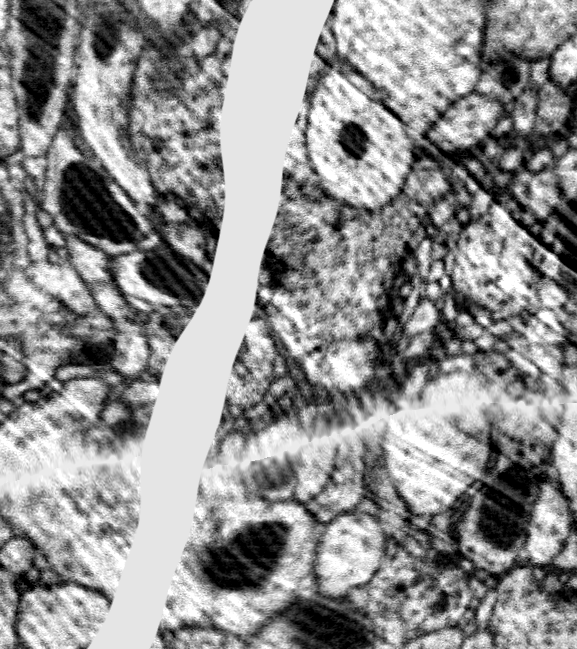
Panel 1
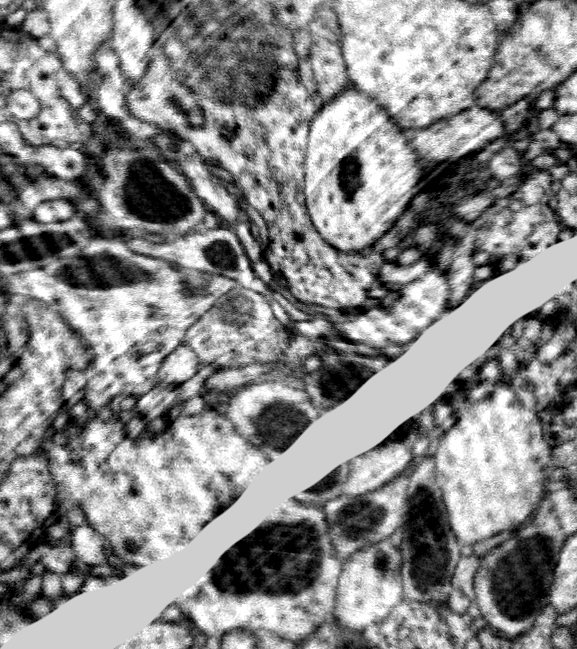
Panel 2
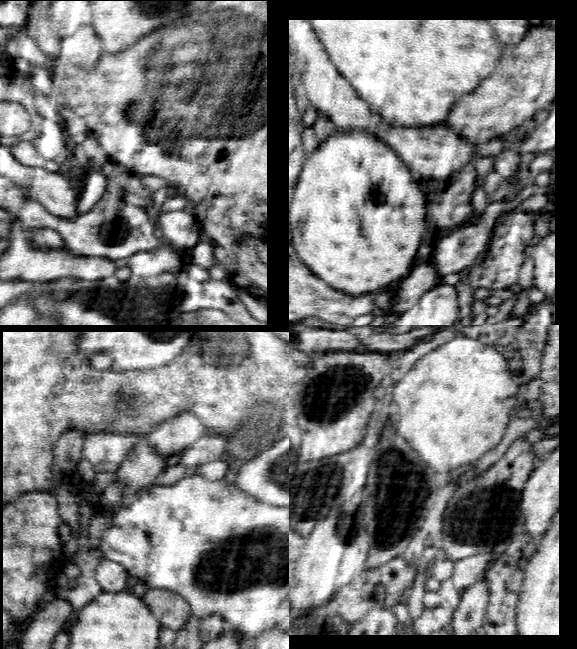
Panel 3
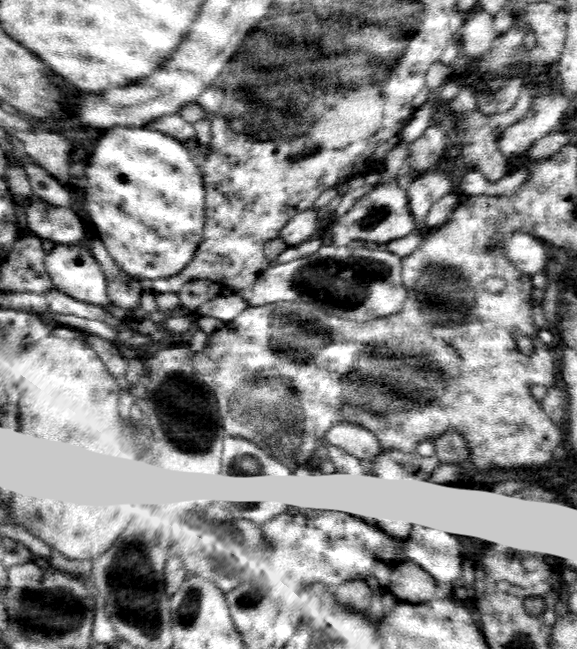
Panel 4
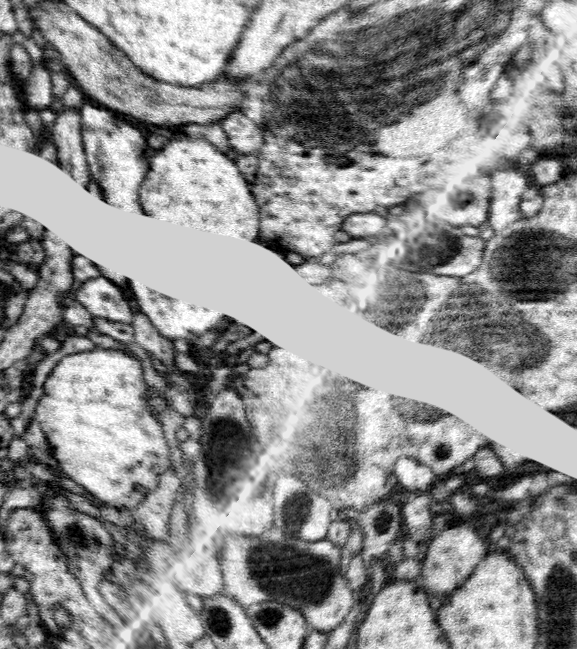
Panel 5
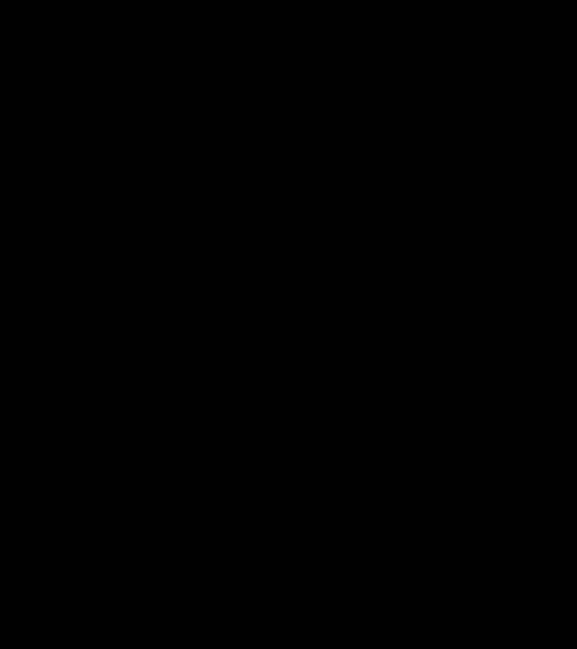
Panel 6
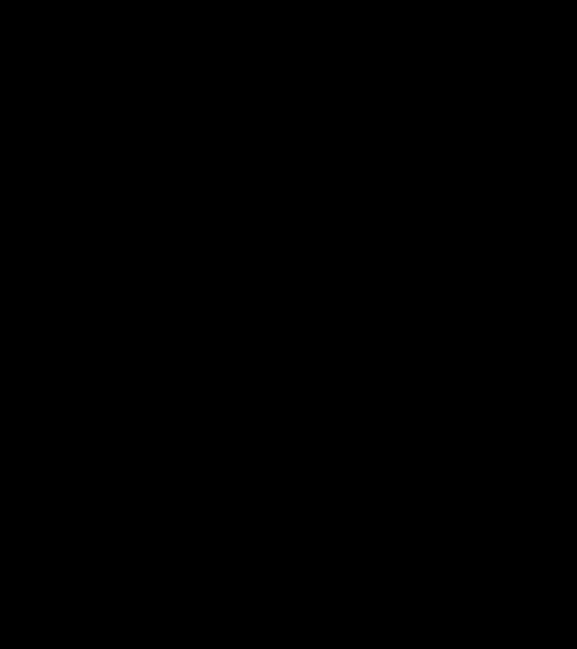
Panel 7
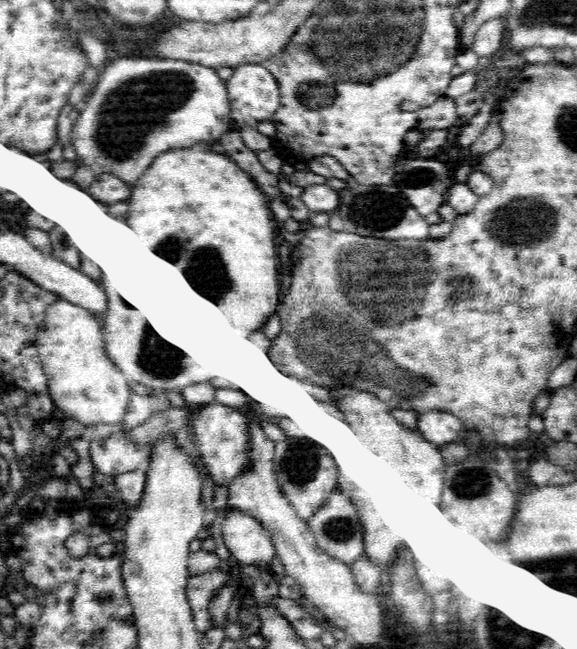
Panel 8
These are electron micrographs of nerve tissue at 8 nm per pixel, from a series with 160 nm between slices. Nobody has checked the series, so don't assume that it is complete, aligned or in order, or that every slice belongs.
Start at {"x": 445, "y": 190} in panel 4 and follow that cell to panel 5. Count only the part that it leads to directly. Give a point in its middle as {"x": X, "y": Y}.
{"x": 508, "y": 186}

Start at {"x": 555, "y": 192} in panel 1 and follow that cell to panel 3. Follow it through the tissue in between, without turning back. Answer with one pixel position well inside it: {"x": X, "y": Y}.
{"x": 550, "y": 255}

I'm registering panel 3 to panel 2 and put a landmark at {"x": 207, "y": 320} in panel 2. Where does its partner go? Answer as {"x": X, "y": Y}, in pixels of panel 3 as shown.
{"x": 192, "y": 357}

